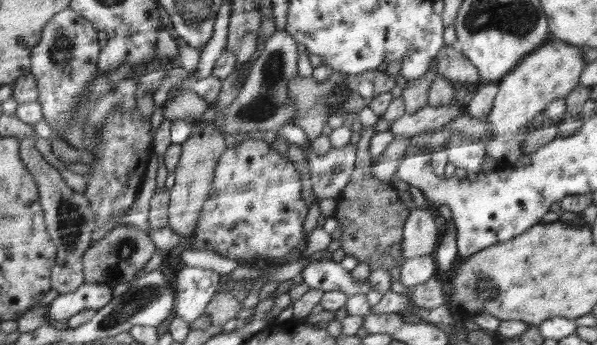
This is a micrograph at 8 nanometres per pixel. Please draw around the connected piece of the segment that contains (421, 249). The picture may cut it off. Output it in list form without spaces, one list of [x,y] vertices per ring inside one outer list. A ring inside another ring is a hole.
[[[411,208],[403,226],[401,258],[404,261],[434,254],[440,241],[440,225],[434,221],[434,211]]]

